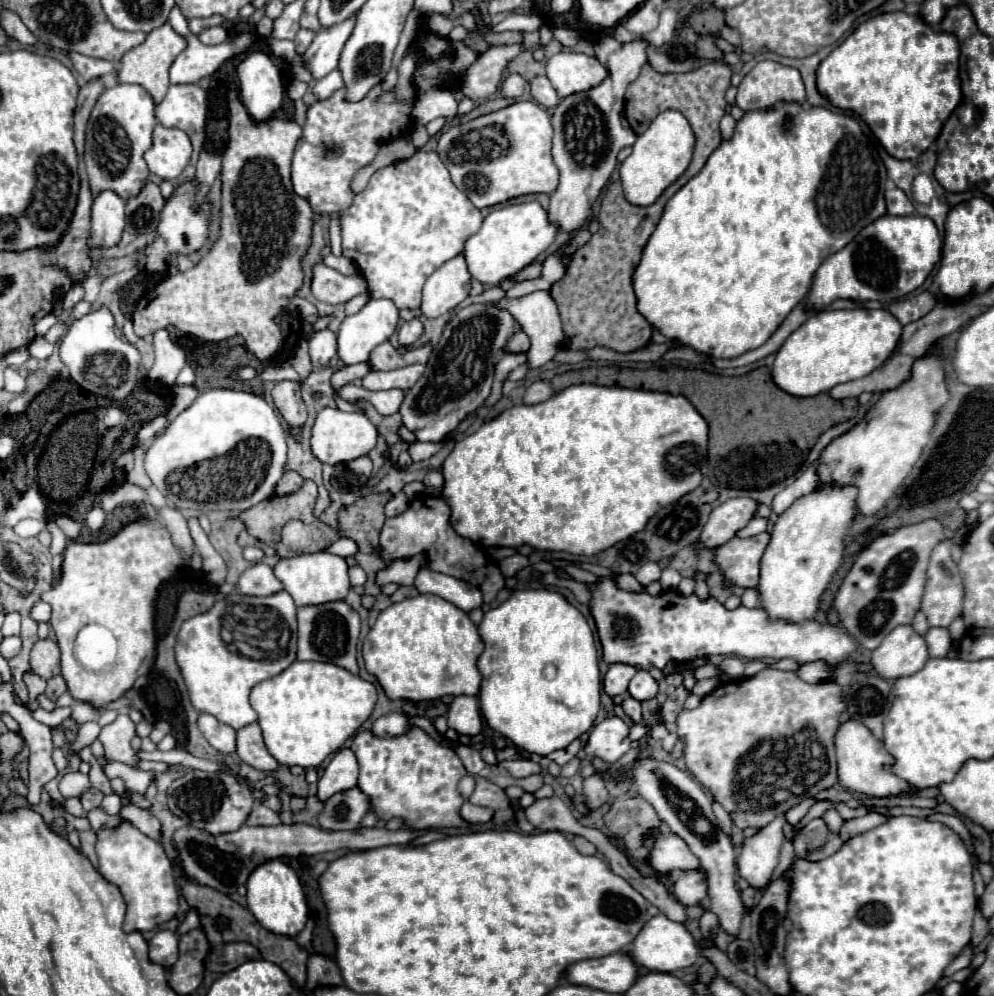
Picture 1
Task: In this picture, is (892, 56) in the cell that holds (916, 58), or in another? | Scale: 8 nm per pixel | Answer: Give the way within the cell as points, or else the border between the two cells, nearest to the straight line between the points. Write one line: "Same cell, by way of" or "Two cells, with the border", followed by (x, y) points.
Same cell, by way of (917, 57), (909, 55)

